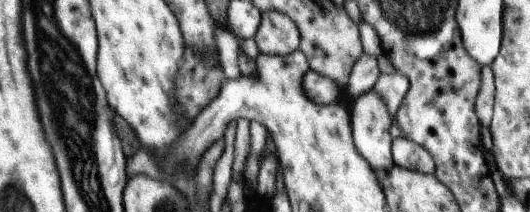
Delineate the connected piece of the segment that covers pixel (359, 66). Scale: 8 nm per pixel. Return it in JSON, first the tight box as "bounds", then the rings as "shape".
{"bounds":[345,53,380,99],"shape":[[[363,53],[353,65],[345,91],[349,93],[352,99],[356,99],[373,89],[380,74],[376,58]]]}

